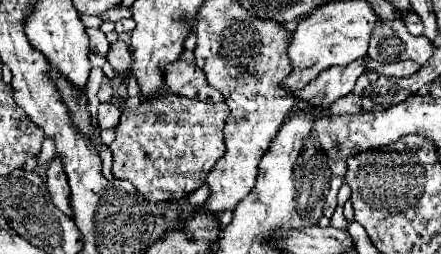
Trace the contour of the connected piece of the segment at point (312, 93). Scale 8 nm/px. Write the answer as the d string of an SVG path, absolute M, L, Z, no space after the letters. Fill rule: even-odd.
M359 58L359 60L351 62L349 66L331 66L331 68L323 70L305 88L293 90L293 94L297 96L297 104L293 106L291 112L303 108L301 100L307 100L307 102L311 102L315 106L327 108L337 98L349 94L353 90L353 86L355 86L357 78L363 72L365 72L365 58Z

